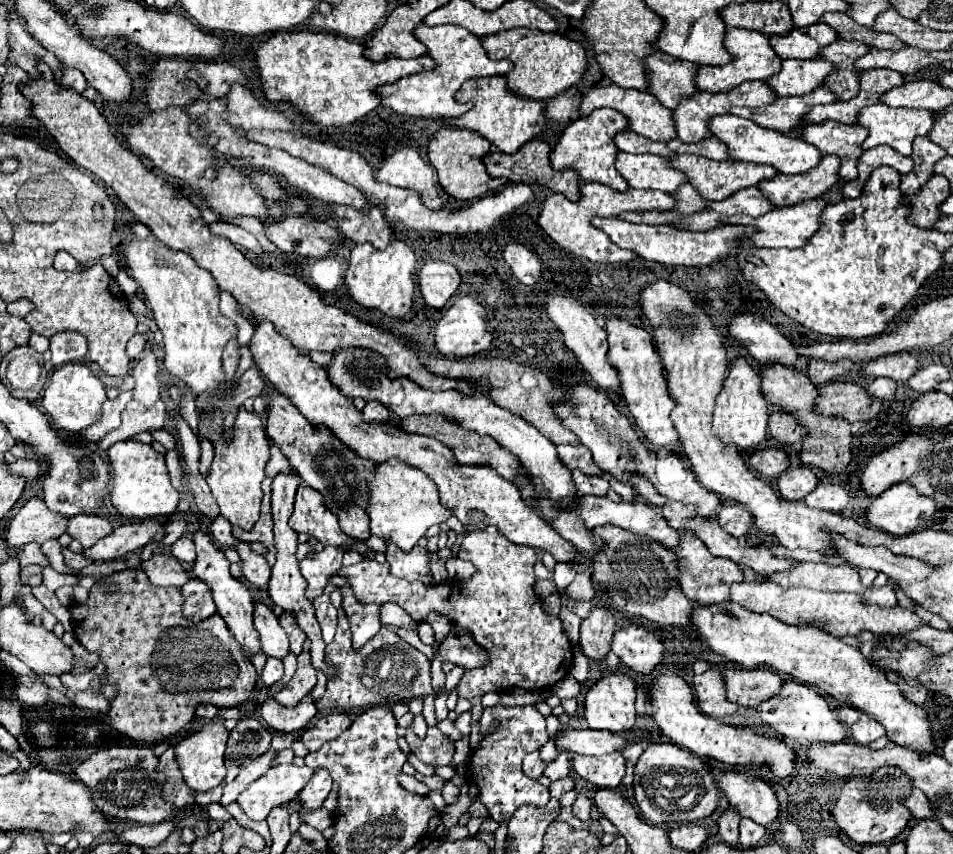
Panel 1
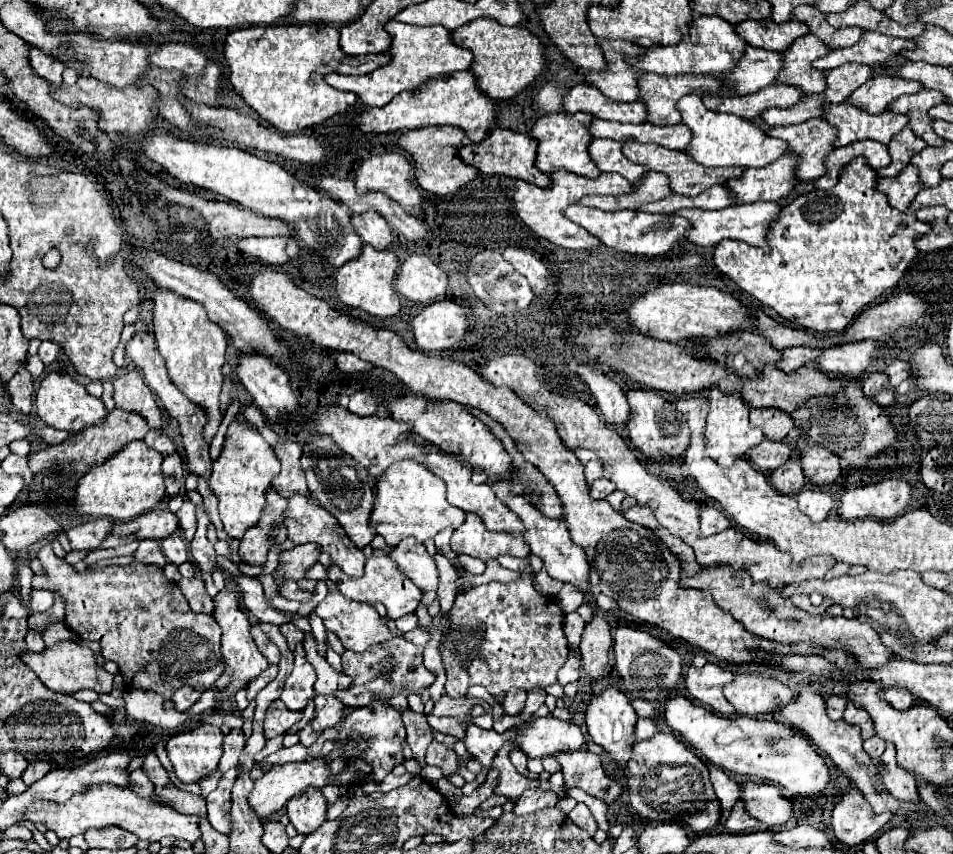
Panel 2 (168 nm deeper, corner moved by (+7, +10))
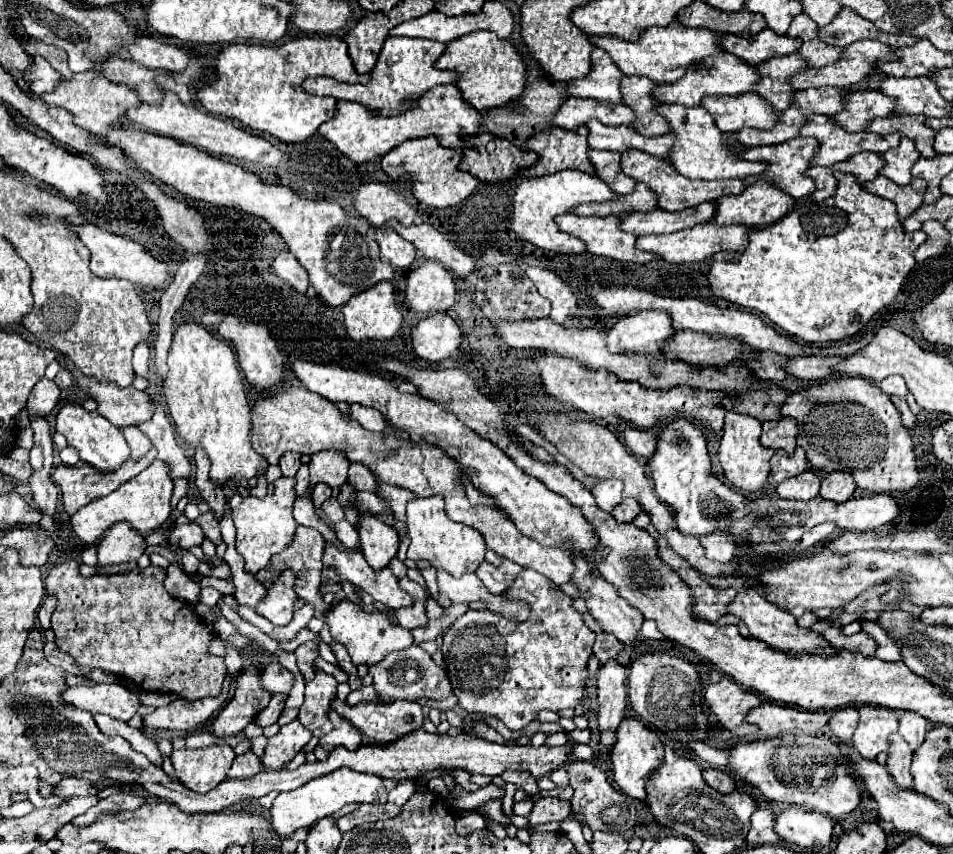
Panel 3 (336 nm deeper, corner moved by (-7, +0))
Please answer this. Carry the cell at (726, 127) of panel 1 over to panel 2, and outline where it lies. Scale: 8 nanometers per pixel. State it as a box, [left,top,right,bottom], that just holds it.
[677,95,789,167]

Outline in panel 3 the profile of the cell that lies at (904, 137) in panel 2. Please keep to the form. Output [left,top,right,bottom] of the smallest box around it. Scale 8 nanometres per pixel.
[881,137,921,185]

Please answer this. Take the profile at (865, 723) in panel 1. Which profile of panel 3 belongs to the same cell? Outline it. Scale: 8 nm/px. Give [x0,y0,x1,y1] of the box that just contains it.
[851,705,897,759]

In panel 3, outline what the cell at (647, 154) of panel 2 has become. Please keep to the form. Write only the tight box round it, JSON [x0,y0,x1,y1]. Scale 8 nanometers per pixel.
[621,149,745,211]

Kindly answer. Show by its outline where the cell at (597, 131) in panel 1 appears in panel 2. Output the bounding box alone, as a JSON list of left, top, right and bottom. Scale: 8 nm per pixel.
[531,111,601,179]

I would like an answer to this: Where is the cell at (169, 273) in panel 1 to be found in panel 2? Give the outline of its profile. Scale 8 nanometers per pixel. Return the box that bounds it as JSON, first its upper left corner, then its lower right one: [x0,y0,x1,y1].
[151,285,227,441]

